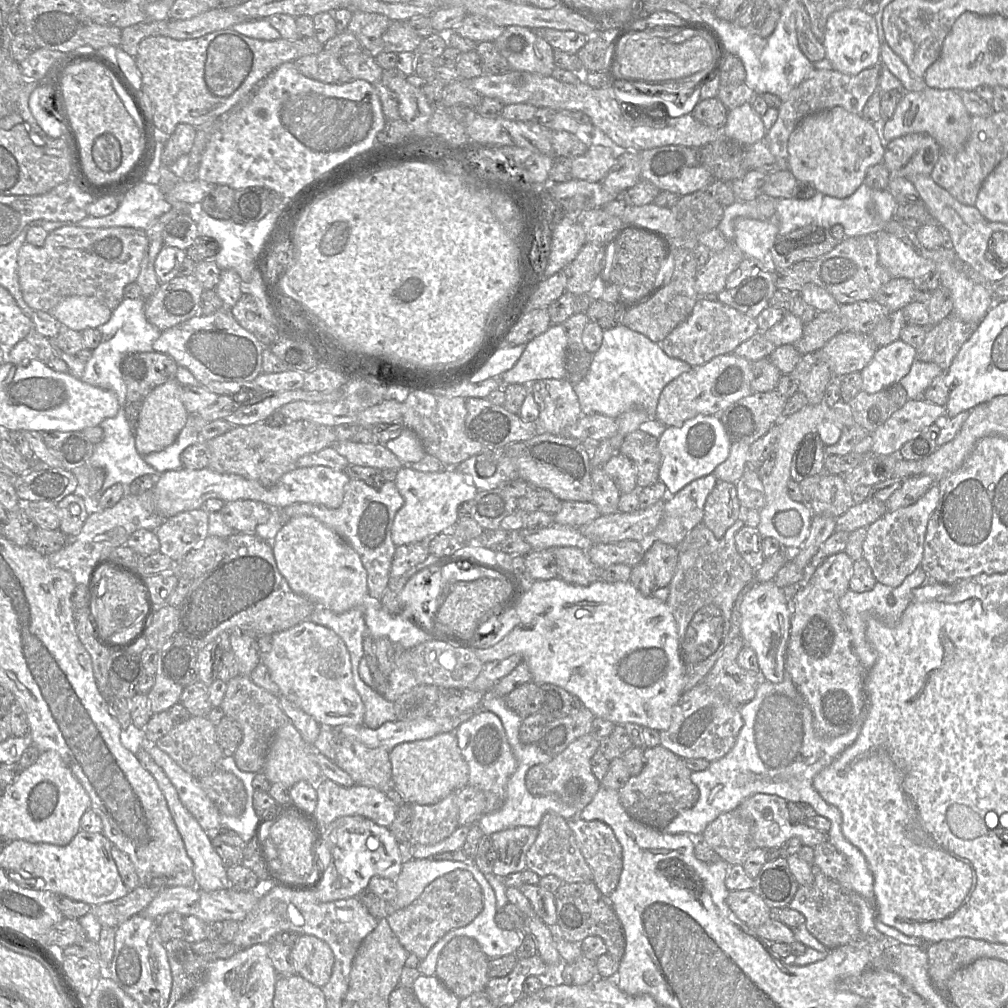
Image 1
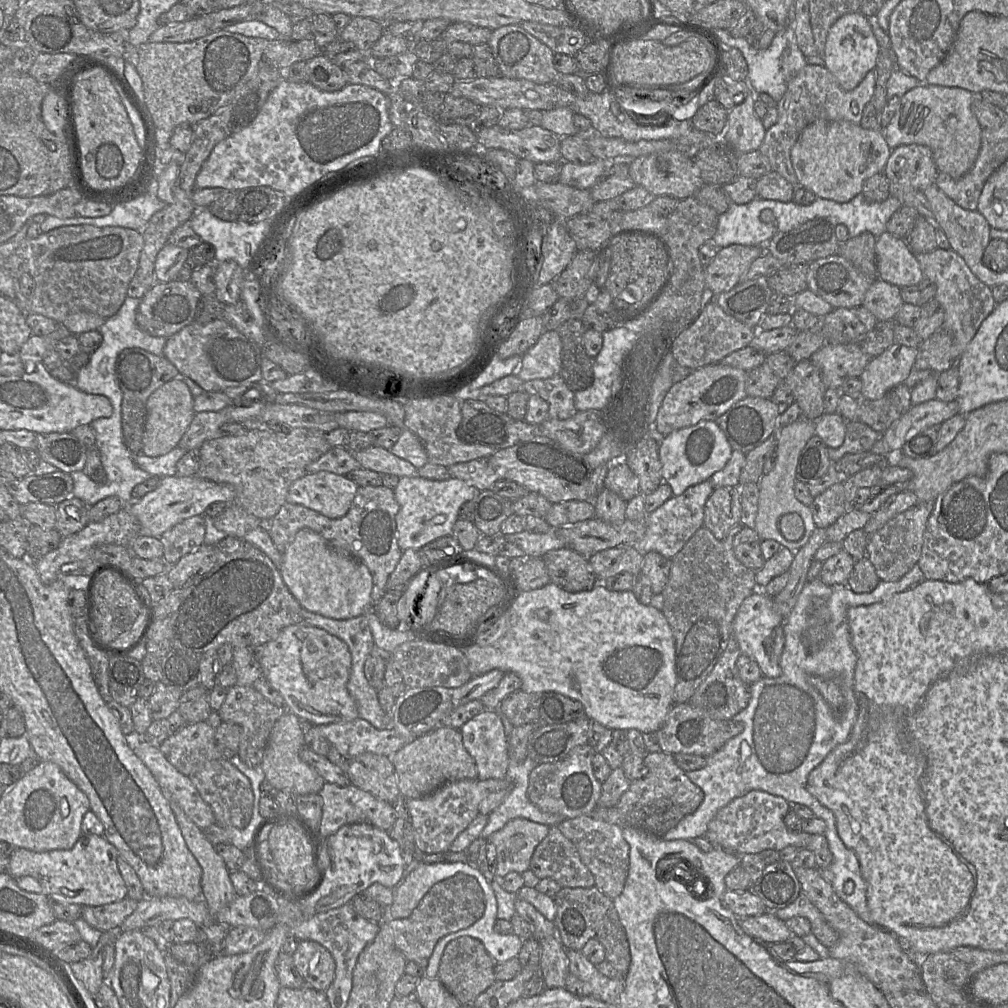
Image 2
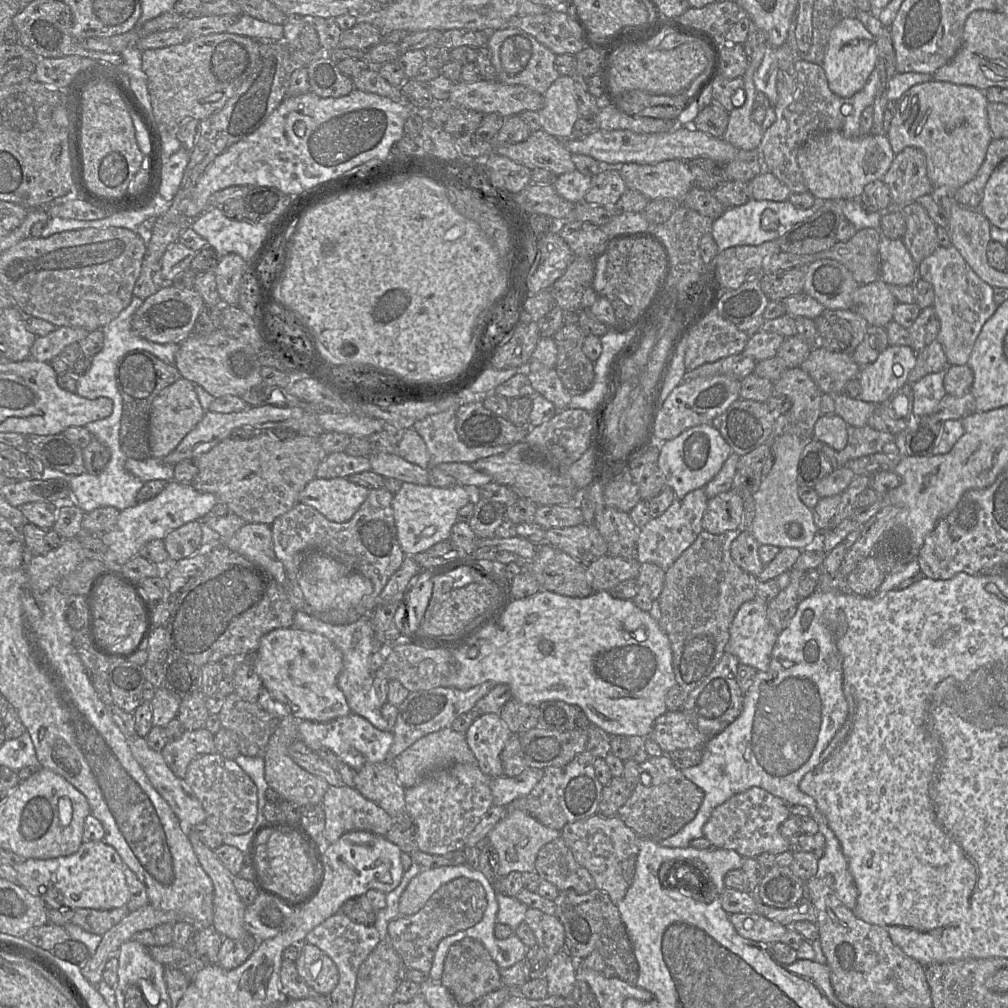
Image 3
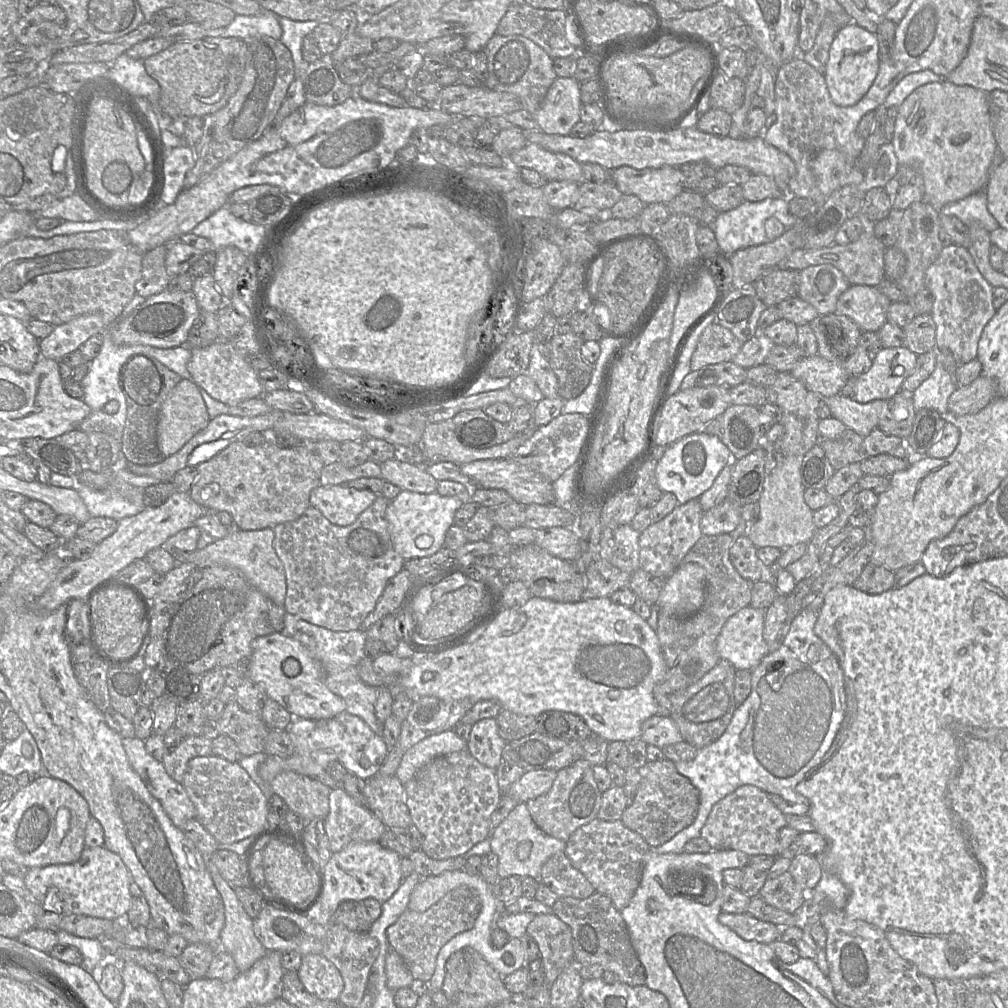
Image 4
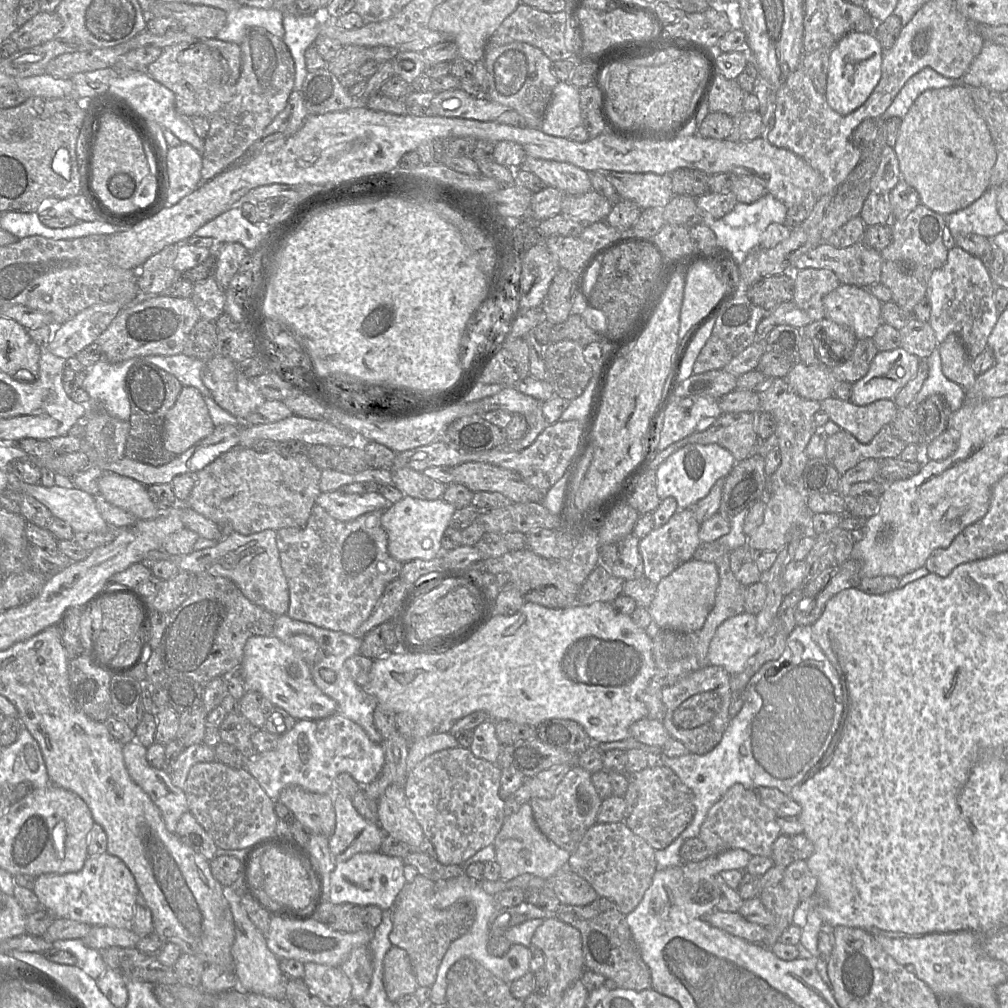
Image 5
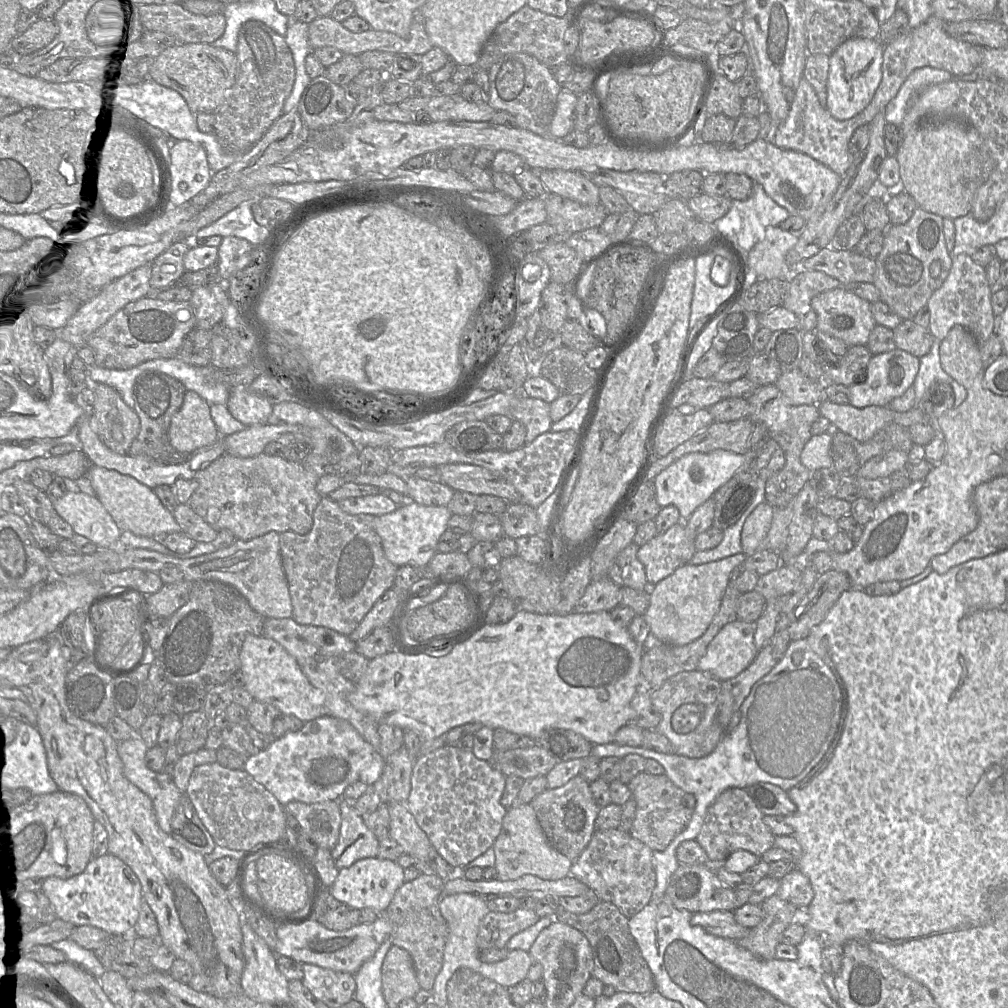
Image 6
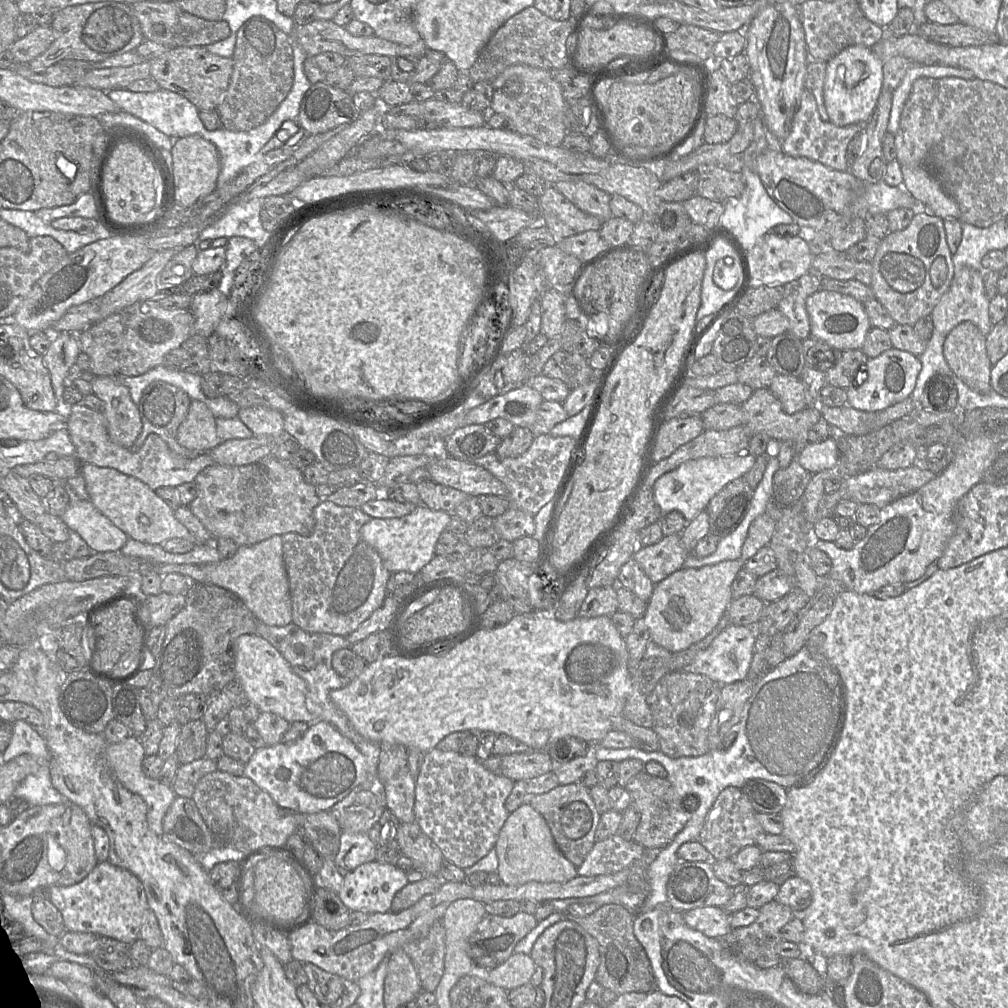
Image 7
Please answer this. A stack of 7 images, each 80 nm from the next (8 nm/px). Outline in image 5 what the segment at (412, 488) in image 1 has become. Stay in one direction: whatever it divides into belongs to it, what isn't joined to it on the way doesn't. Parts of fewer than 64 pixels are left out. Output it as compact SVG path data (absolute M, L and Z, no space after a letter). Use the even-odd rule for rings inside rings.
M404 496L383 511L381 525L388 538L388 553L395 560L405 563L414 559L432 560L443 552L441 539L449 527L455 507L444 499L422 500Z

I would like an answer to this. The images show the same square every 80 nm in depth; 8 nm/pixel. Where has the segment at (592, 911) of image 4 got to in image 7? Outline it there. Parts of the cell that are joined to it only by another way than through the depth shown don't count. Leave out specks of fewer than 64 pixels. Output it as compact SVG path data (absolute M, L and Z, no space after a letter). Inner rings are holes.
M619 904L600 906L589 916L578 917L569 913L562 913L563 920L570 920L580 925L598 942L600 964L596 973L596 981L604 989L615 994L630 992L651 993L657 990L650 960L633 932L635 915Z

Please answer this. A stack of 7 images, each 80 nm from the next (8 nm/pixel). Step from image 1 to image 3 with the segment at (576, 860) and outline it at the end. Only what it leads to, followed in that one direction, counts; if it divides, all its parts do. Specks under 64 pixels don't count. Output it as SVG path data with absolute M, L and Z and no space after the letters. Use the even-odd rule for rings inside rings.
M561 836L547 843L539 850L535 860L535 870L542 880L550 882L559 891L572 889L578 894L586 894L596 888L591 874L576 862Z

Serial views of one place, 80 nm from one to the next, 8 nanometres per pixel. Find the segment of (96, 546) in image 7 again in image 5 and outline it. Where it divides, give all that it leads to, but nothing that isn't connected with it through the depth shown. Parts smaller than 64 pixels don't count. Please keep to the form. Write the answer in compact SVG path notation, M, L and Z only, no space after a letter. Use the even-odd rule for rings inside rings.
M8 472L8 487L28 494L44 504L53 514L77 532L107 532L111 527L102 518L94 496L78 488L45 487L41 483L28 484Z

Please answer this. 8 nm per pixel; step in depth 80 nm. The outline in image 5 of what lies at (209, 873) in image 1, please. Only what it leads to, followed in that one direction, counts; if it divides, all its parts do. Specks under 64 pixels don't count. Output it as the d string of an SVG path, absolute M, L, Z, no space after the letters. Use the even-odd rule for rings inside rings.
M230 886L223 887L223 895L227 899L233 916L235 925L235 939L231 948L234 962L234 975L237 986L244 991L260 994L274 999L285 999L287 979L297 979L286 977L280 969L279 958L274 955L267 947L265 935L260 932L252 921L248 918L246 911L240 904L240 895L237 895Z

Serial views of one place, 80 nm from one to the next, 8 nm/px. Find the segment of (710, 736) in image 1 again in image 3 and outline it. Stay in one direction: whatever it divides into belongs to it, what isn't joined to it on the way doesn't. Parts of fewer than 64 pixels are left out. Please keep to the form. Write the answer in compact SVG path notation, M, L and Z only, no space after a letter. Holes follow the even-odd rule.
M681 710L666 711L659 716L648 737L660 746L663 753L681 749L703 749L710 739Z

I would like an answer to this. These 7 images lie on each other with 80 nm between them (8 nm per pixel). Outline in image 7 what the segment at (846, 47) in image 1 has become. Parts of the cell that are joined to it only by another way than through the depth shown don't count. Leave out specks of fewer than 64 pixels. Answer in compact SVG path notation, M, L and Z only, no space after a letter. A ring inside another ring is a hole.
M863 45L849 46L827 62L823 96L831 123L844 127L871 118L882 91L883 63Z

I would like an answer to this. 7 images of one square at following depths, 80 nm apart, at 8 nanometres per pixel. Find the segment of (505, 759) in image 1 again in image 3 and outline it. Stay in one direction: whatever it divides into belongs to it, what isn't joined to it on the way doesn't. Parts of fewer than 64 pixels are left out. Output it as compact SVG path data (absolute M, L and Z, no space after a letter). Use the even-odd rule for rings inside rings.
M498 713L480 715L465 733L479 769L490 778L503 775L501 753L511 734Z

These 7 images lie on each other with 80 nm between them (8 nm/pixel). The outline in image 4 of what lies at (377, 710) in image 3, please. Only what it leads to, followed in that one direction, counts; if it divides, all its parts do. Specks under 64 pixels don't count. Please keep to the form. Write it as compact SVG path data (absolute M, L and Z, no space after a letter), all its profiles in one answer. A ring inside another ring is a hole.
M290 613L285 615L284 627L281 632L287 637L300 641L320 661L325 685L344 701L346 712L358 716L375 734L382 736L383 723L379 722L375 715L377 688L365 684L357 671L357 665L367 656L366 632L361 629L345 632L332 631Z

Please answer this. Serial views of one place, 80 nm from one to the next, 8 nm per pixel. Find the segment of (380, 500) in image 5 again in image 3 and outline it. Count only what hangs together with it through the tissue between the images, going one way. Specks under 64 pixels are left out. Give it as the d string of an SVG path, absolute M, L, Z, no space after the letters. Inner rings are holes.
M347 478L311 480L299 495L299 502L315 508L328 520L349 521L366 500L369 489Z

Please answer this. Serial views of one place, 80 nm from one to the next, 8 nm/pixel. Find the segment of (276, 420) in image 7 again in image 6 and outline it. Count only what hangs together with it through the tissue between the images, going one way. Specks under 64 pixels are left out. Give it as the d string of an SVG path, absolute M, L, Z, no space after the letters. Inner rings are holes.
M237 385L230 388L226 407L235 419L248 427L266 424L272 413L273 405L252 393L248 386Z

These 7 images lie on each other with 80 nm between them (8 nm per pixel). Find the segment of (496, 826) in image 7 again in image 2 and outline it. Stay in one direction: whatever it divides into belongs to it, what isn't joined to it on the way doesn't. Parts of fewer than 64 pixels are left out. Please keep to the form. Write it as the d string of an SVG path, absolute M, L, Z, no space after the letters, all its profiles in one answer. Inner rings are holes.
M478 779L450 781L424 797L406 799L414 841L419 852L431 854L449 851L456 837L479 815L480 792L477 781Z

